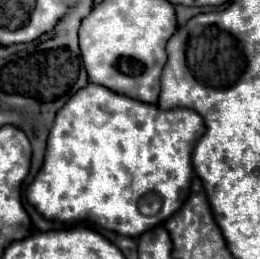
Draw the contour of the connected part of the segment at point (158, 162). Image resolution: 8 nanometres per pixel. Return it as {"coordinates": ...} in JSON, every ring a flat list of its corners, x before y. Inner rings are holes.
{"coordinates":[[88,82,86,88,80,88,64,106,62,110,58,110,58,116,54,120,54,126,50,128,50,136,48,136,48,148,46,148,46,156,44,156,44,164,40,168,40,172,36,174,34,182,28,186,26,190,26,200,48,220,58,220,58,222,96,222,96,226,106,228,106,230,114,230,122,236,130,236,136,238,142,232,162,224,164,220,168,220,188,198,188,190,190,190,190,178,192,178,192,150,196,146,196,142,200,140,200,136,204,134,204,120,202,116,198,116,198,112,190,110,190,108,172,108,172,110,158,110,154,104,146,104,140,100,134,100,130,96,124,94,116,94,112,90,108,90,106,86],[148,194,156,194,162,200,162,208,156,214,144,214,140,210,140,202,148,196]]}

